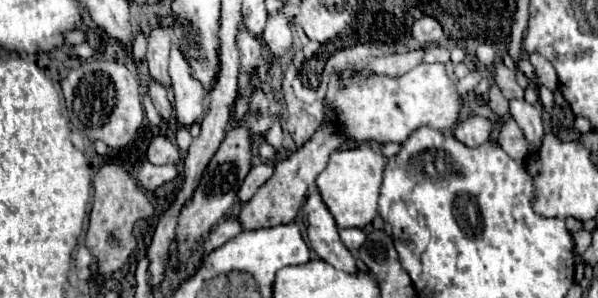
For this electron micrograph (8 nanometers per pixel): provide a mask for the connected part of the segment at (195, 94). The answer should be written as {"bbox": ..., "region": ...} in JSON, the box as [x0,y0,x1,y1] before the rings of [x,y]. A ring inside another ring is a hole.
{"bbox":[168,45,208,127],"region":[[[172,45],[170,49],[168,73],[172,77],[172,89],[174,89],[176,121],[180,125],[190,127],[204,115],[204,97],[208,95],[208,91],[194,77],[190,61],[186,59],[186,55],[178,45]]]}

